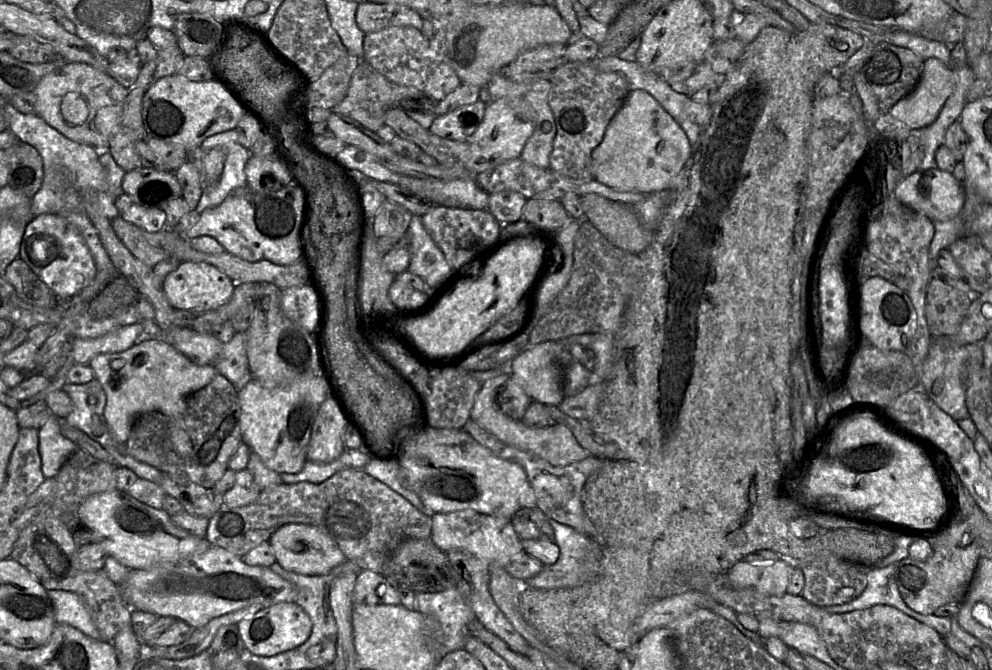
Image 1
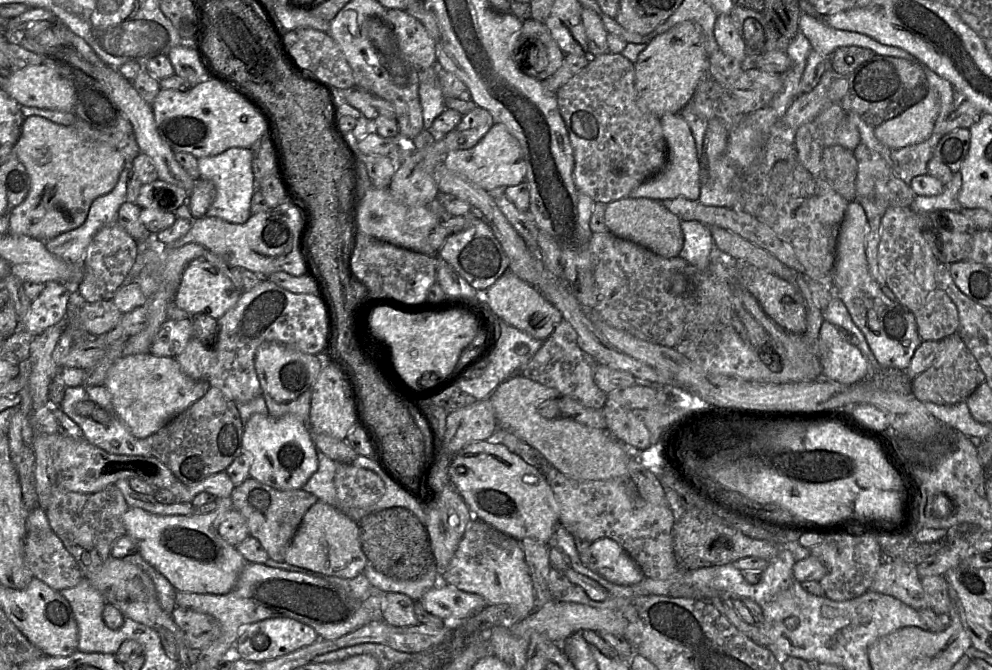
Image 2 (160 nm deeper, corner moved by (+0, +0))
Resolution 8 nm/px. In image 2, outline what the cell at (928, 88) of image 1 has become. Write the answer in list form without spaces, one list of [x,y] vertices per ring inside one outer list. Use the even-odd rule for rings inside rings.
[[[929,88],[923,100],[876,127],[876,137],[889,149],[922,142],[931,136],[939,111],[939,95]]]

